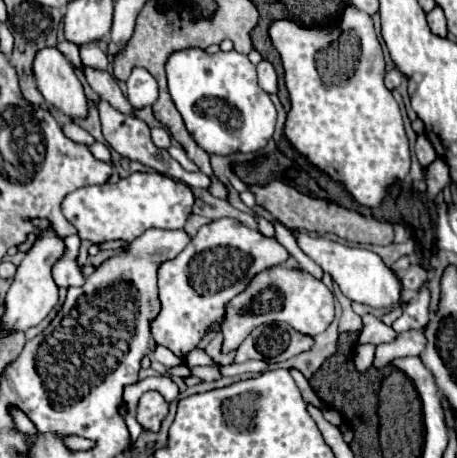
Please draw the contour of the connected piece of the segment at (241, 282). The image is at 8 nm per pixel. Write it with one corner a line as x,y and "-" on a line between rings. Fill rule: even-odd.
219,219
203,225
181,253
159,269
161,311
151,323
153,339
175,355
185,357
211,325
225,315
227,301
239,295
257,273
287,259
289,251
275,237
265,237
237,219

